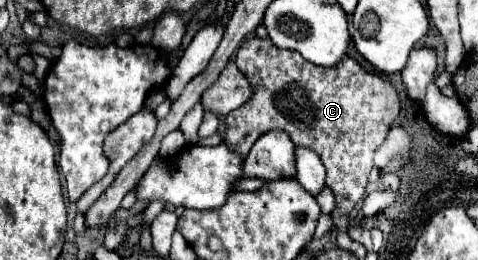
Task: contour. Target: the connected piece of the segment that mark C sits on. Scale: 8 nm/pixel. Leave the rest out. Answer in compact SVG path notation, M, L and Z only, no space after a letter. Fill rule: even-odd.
M256 36L242 42L242 46L236 52L236 66L254 84L254 96L250 98L250 102L240 106L238 110L232 110L226 116L224 142L230 142L230 146L234 146L234 150L238 150L240 154L248 154L260 134L272 128L280 128L288 132L290 140L296 146L306 146L314 150L326 166L326 186L336 196L336 208L330 214L334 226L338 230L346 228L346 214L350 214L350 210L364 196L368 174L374 166L374 150L386 140L394 120L400 114L400 100L394 86L384 84L384 78L378 74L364 72L364 68L350 56L344 56L336 66L322 68L306 62L300 54L294 54L292 50L276 48L268 38Z

